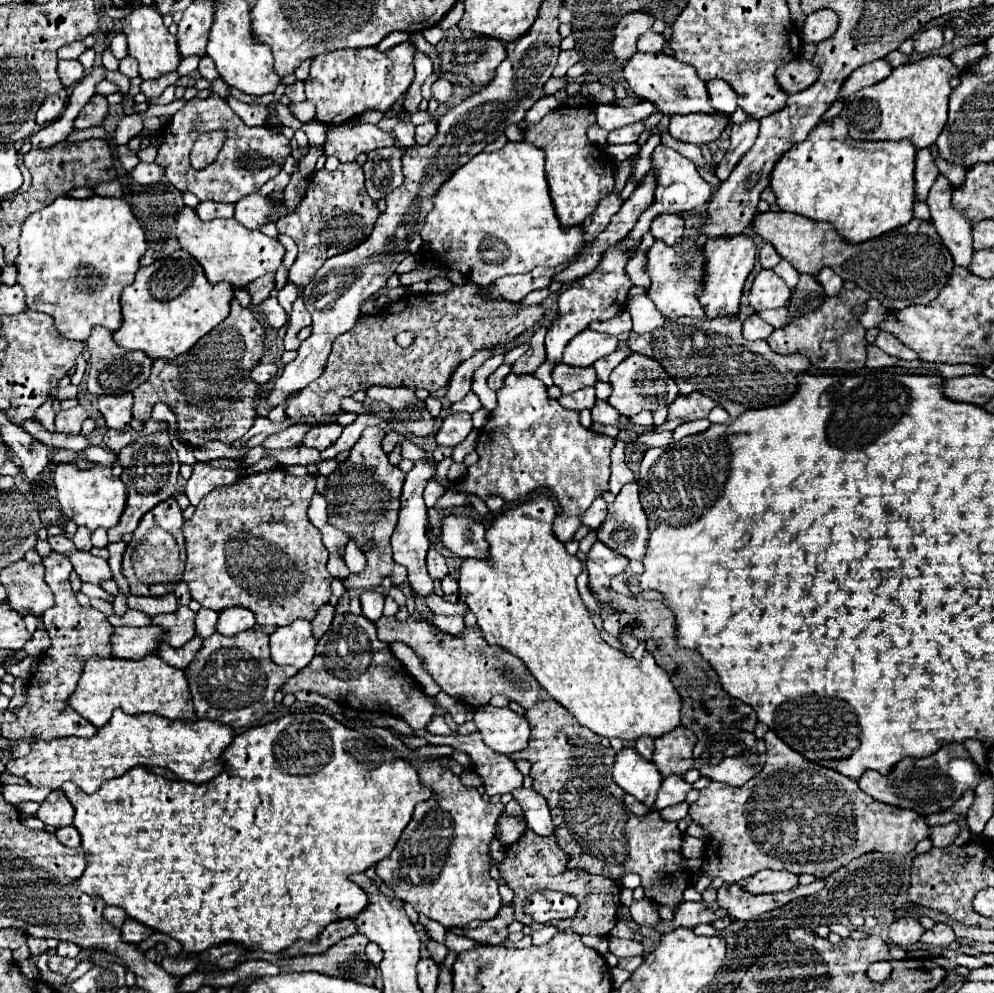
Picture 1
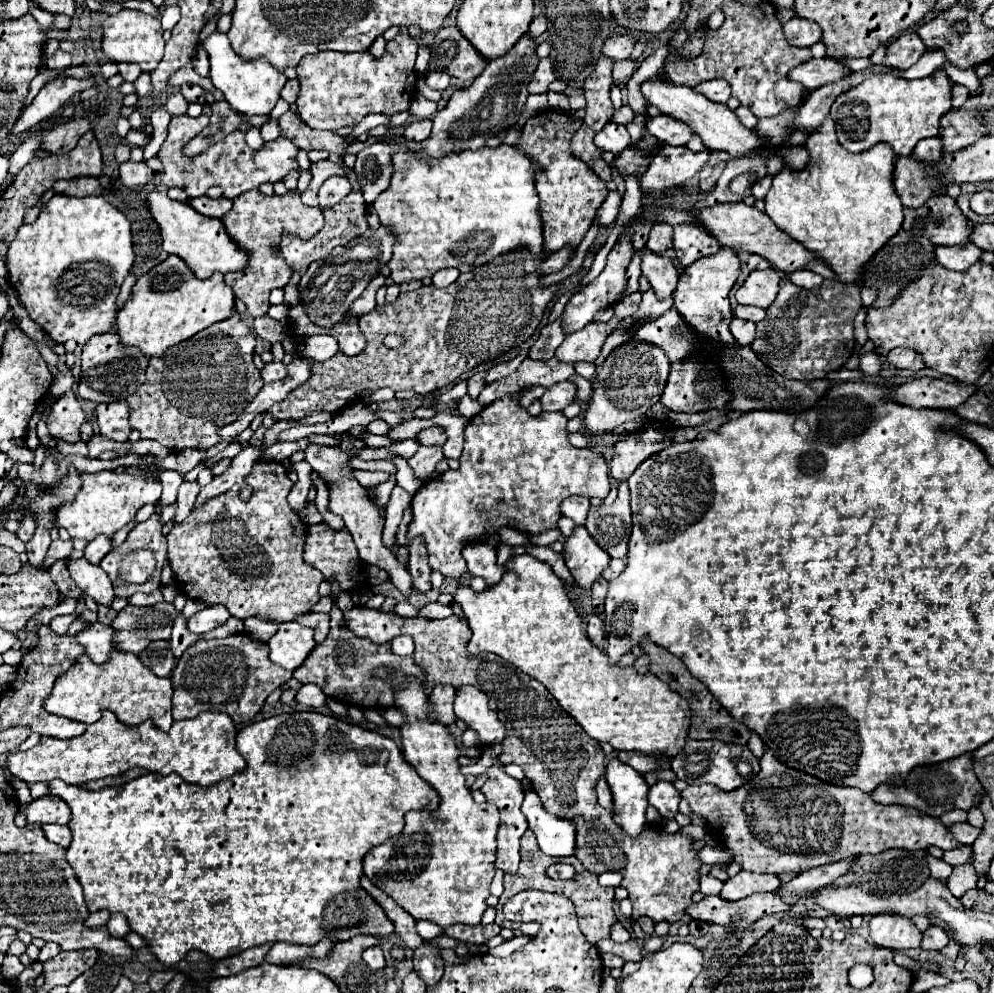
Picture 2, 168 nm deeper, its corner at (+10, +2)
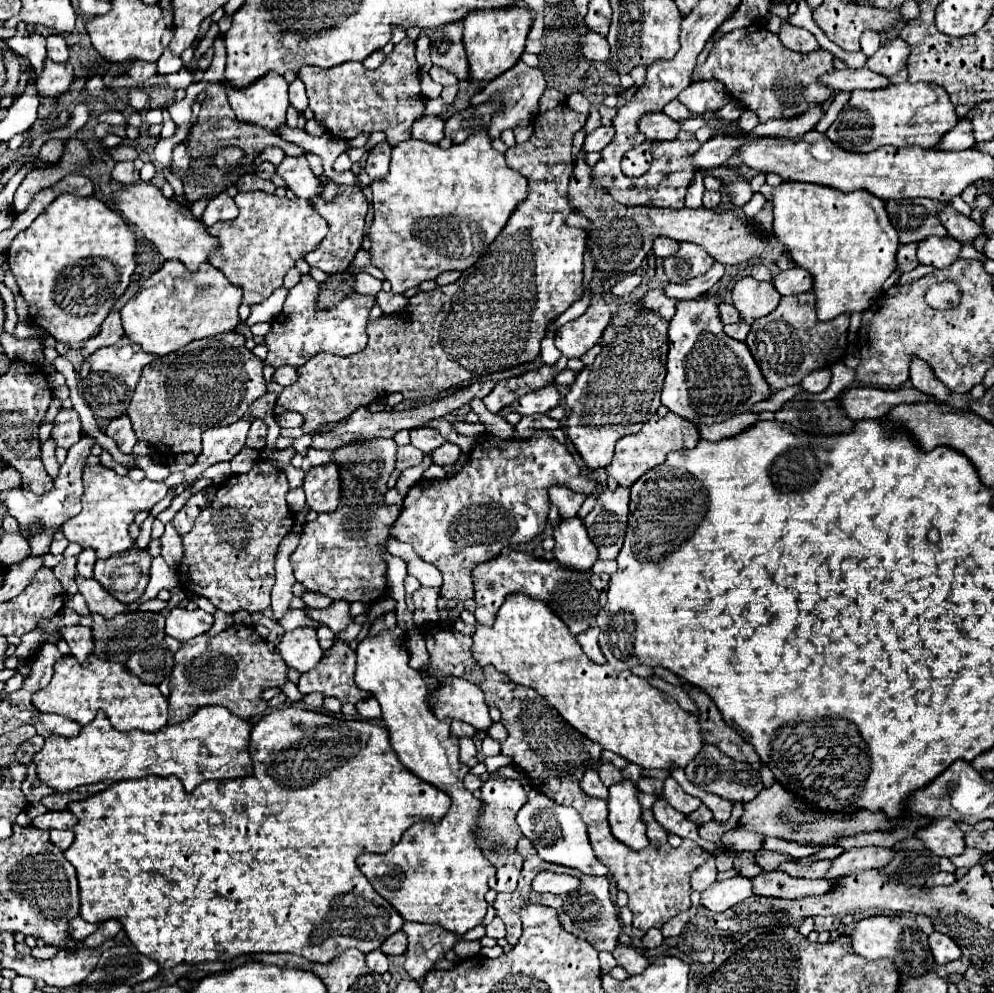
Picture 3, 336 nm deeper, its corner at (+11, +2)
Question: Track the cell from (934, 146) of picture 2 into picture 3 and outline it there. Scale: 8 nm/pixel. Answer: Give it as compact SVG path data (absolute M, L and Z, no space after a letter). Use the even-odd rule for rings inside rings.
M961 120L953 130L945 134L939 148L941 150L967 150L967 148L973 148L973 144L975 144L973 126L969 124L969 120Z

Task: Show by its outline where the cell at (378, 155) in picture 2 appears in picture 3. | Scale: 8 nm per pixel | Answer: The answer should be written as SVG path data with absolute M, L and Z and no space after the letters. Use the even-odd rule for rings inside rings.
M379 142L365 160L365 172L371 180L385 178L389 172L389 156L391 156L391 146L387 142Z

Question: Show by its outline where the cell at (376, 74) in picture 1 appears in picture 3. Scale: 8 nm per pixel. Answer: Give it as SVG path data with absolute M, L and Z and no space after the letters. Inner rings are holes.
M409 38L401 40L377 70L365 70L361 62L345 62L329 70L305 66L297 72L297 78L307 86L309 108L315 112L315 120L337 138L351 140L361 132L385 132L387 142L397 146L411 138L411 124L425 114L415 42Z

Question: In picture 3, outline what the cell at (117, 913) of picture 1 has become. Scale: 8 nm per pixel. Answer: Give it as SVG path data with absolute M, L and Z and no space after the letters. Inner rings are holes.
M77 916L77 918L73 918L73 920L69 922L69 936L73 936L73 940L81 942L81 940L85 940L89 934L93 934L93 932L97 930L97 926L99 926L99 924L89 924L89 922L85 922L81 916Z

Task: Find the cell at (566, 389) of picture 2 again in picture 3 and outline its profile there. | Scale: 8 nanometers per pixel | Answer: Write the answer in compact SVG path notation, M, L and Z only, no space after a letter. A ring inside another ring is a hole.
M553 384L537 390L537 392L531 392L531 394L525 394L521 396L521 400L515 400L509 408L501 410L499 416L507 416L509 412L519 412L521 416L531 416L531 414L545 414L549 412L551 408L559 406L561 404L561 394L557 392L557 388Z

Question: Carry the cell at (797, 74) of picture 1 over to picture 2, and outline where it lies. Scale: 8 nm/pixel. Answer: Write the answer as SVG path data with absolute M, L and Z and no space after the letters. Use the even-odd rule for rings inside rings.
M812 58L812 60L806 60L806 62L798 64L796 68L792 68L788 76L792 82L804 84L806 88L814 90L814 88L820 88L824 84L838 82L840 78L844 78L848 74L850 74L850 68L838 64L836 60Z

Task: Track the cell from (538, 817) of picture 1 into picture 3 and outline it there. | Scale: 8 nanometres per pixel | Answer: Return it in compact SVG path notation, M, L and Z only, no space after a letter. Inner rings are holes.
M531 790L527 804L517 814L517 824L523 832L523 836L533 842L535 850L539 852L539 856L545 862L569 866L569 868L575 868L583 874L591 874L591 876L605 876L607 874L607 868L599 864L599 860L591 848L591 842L587 836L587 826L581 820L581 816L575 812L575 808L555 804L553 800L549 800L541 792Z

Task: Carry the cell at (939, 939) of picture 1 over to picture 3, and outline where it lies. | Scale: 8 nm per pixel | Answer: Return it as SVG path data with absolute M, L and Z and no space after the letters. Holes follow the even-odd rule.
M933 932L933 934L929 936L929 946L931 946L931 952L933 952L937 964L949 964L949 962L953 962L953 960L963 958L961 948L959 948L949 936L945 936L945 934Z

